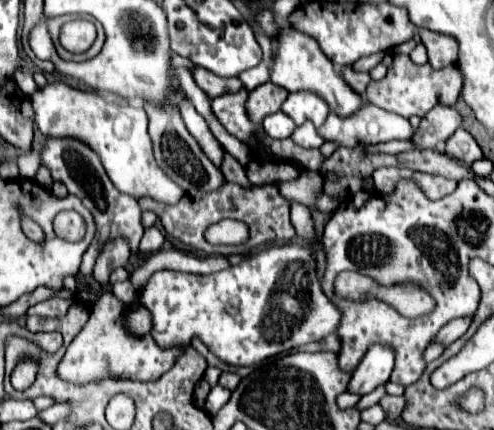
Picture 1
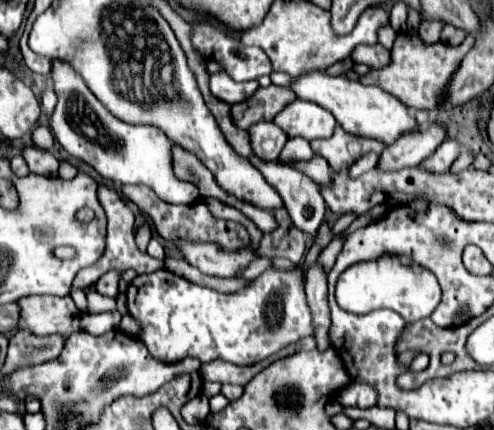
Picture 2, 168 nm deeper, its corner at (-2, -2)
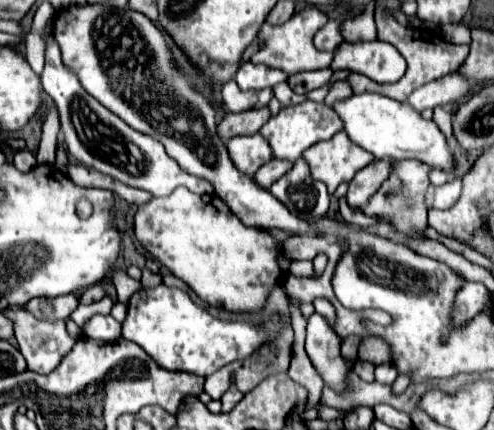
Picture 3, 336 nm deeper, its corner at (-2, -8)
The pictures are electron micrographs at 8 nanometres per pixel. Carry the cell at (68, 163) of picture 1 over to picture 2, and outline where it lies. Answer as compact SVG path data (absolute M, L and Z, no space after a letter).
M99 186L97 188L97 196L99 196L99 202L107 214L107 246L105 246L105 252L103 256L89 268L83 268L79 270L79 274L75 276L75 282L73 282L73 288L81 288L81 290L87 290L89 286L93 286L105 272L109 270L119 270L119 272L125 272L129 268L133 268L137 274L151 274L155 270L161 270L163 268L163 260L157 260L157 258L151 258L147 252L141 252L135 244L135 214L133 210L129 208L127 200L117 192L117 190L109 190L107 186Z

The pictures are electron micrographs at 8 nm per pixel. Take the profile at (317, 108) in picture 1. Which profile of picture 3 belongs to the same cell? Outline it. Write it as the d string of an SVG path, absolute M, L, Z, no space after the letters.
M305 100L303 104L295 104L289 108L281 108L281 112L273 118L269 118L265 122L265 126L259 130L259 134L269 140L273 158L277 160L297 160L297 156L301 156L309 146L321 142L321 140L329 140L333 134L337 134L339 130L343 130L343 122L339 118L339 114L319 102L311 102Z

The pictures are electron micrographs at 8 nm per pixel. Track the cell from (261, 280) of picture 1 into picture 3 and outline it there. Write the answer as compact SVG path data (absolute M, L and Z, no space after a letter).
M161 284L153 290L143 288L141 292L131 296L129 312L123 322L123 338L139 344L153 360L157 360L157 364L161 364L161 368L191 372L197 376L209 376L215 370L223 368L225 364L253 354L255 348L259 348L269 336L273 336L273 332L277 332L277 328L279 328L279 320L273 320L265 326L255 326L249 322L221 322L217 318L211 318L203 308L195 306L193 300L183 290L167 288L165 284Z

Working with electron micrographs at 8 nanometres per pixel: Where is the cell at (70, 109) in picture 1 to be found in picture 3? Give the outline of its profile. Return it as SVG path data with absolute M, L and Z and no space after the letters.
M49 38L45 46L45 68L41 72L41 86L57 104L67 152L75 156L81 164L95 168L127 186L145 190L151 196L169 196L177 186L185 186L195 194L213 192L213 186L207 180L181 170L181 166L165 152L159 140L133 130L119 116L115 116L111 110L105 110L93 96L89 96L81 88L73 72L65 68L59 46L53 38Z

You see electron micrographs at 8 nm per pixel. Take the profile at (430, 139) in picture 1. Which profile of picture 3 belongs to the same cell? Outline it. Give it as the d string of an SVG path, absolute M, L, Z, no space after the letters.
M373 160L365 168L361 168L357 176L349 182L349 190L345 196L349 208L353 210L363 208L369 196L373 196L373 192L377 192L377 188L381 186L381 180L385 180L385 176L389 174L389 168L391 168L389 160Z

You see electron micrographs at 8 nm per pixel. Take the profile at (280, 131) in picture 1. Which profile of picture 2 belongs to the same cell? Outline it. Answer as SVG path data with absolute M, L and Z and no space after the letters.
M257 122L253 130L249 130L251 142L253 142L253 154L263 160L277 160L287 136L275 122Z

